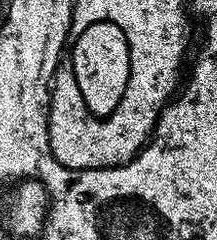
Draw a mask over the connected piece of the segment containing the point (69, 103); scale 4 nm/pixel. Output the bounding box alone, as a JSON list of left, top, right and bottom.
[48,32,186,170]

